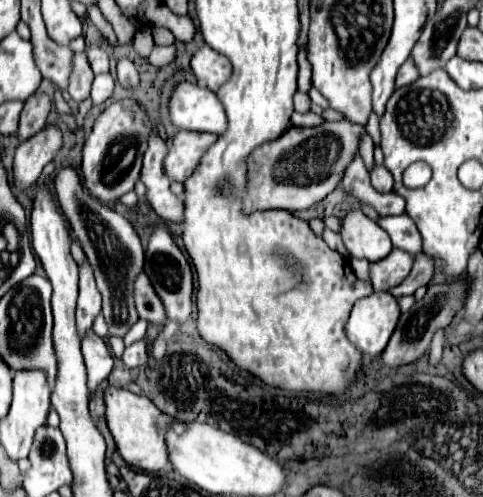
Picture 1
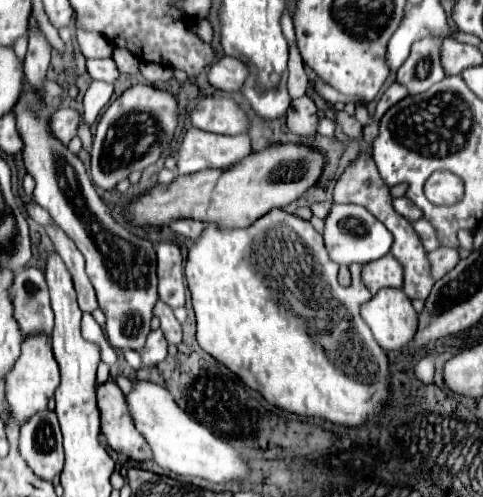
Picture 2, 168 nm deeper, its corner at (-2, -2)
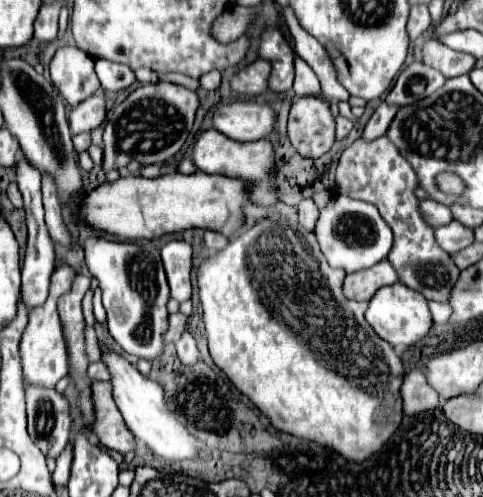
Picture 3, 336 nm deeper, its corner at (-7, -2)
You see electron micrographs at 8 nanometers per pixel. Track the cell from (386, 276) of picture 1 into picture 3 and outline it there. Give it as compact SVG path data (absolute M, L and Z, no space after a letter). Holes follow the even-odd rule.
M383 260L383 262L377 262L375 266L367 268L367 270L347 274L343 290L345 290L347 298L371 300L379 288L395 284L395 282L399 282L395 268L391 266L389 260Z

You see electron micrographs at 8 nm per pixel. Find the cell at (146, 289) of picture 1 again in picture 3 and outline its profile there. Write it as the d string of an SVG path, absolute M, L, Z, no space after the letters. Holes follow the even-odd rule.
M189 330L183 332L183 336L179 338L179 342L175 344L177 346L177 356L183 364L195 364L197 358L199 358L199 350L197 350L197 344L195 344L195 338L191 336Z

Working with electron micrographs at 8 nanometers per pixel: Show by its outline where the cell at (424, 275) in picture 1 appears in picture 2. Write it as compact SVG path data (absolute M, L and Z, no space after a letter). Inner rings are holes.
M444 246L444 248L438 248L438 250L430 252L428 258L430 258L430 264L432 264L434 280L440 280L460 262L460 252L450 248L450 246Z

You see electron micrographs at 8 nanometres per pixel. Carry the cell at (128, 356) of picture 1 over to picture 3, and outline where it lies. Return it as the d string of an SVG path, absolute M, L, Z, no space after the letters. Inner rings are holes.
M181 312L171 314L171 316L169 316L169 328L167 328L165 336L163 336L163 342L165 342L165 344L177 342L179 336L181 336L181 332L185 330L185 324L187 324L187 316L183 316Z

